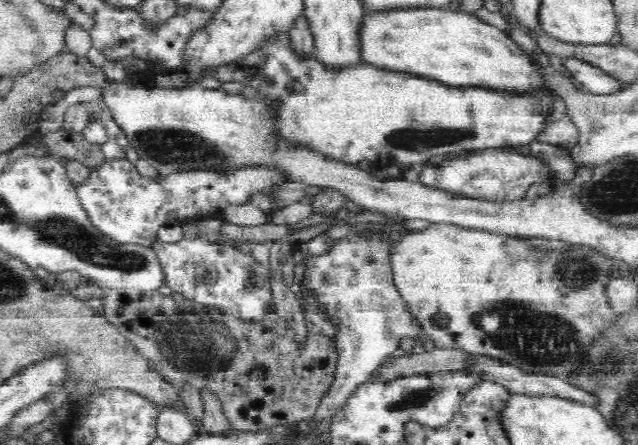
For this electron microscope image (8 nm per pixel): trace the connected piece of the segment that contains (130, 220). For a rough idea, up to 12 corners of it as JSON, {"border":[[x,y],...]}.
{"border":[[105,161],[78,188],[109,239],[150,247],[283,182],[248,167],[143,177]]}

